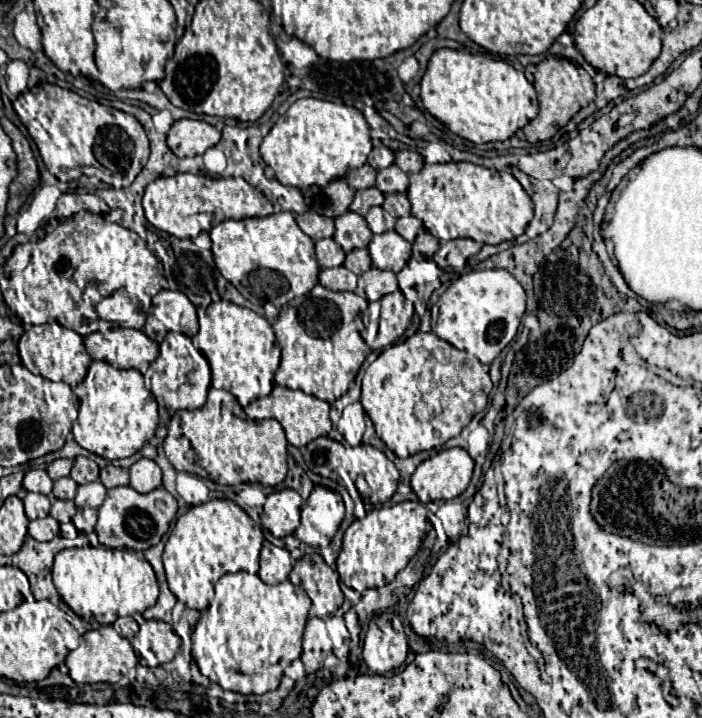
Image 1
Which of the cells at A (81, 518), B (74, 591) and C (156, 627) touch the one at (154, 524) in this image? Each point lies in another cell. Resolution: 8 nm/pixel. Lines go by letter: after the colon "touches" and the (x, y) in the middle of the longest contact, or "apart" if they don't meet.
A: touches (97, 519)
B: touches (121, 548)
C: apart

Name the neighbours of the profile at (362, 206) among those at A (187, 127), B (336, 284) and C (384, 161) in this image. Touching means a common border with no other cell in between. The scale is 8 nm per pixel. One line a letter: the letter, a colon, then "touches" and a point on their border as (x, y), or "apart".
A: apart
B: apart
C: apart

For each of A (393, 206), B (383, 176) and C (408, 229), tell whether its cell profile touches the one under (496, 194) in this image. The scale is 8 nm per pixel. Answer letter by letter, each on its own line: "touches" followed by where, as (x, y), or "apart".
A: touches (409, 203)
B: touches (408, 183)
C: touches (418, 219)

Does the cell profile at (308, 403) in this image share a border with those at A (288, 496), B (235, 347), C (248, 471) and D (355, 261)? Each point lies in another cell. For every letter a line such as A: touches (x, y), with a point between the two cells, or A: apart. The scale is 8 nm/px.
A: apart
B: touches (261, 398)
C: touches (268, 418)
D: apart

